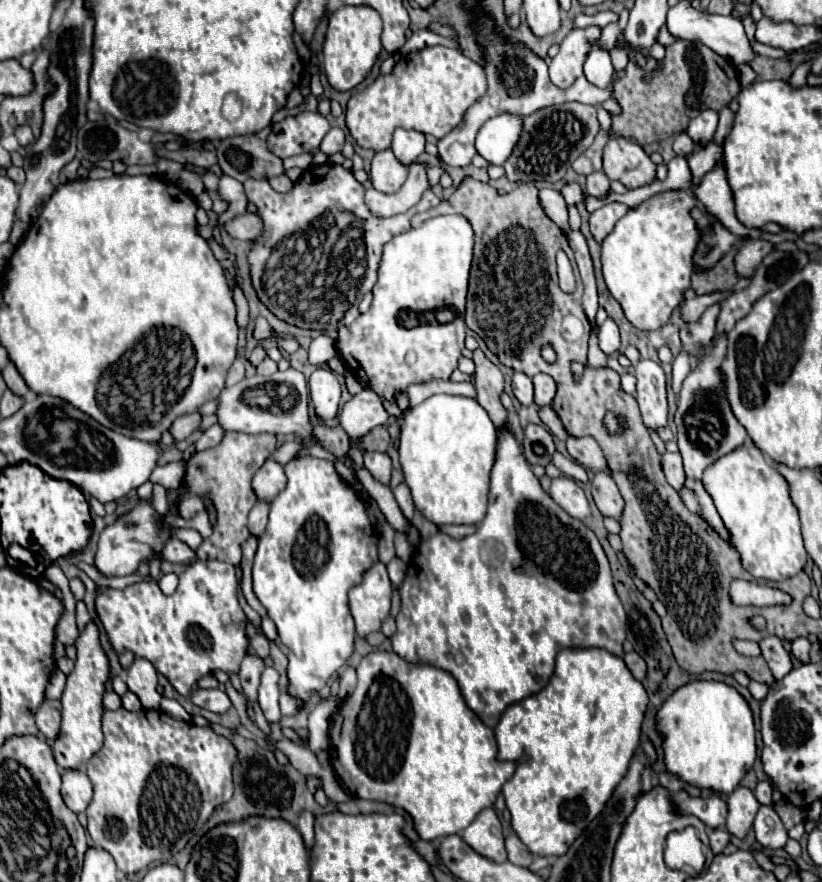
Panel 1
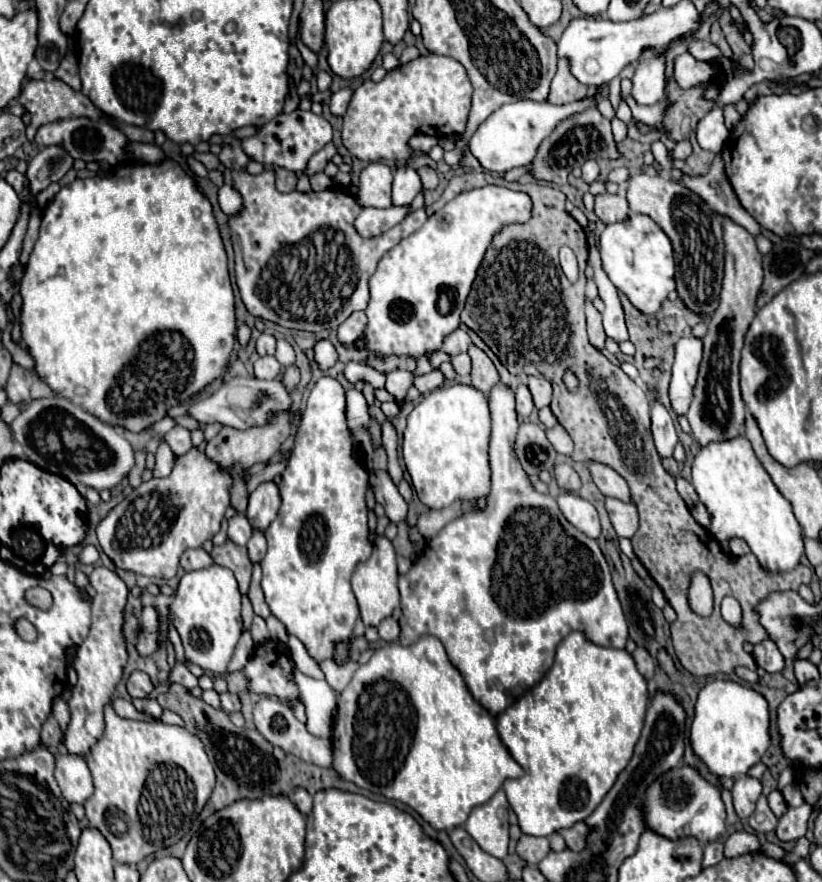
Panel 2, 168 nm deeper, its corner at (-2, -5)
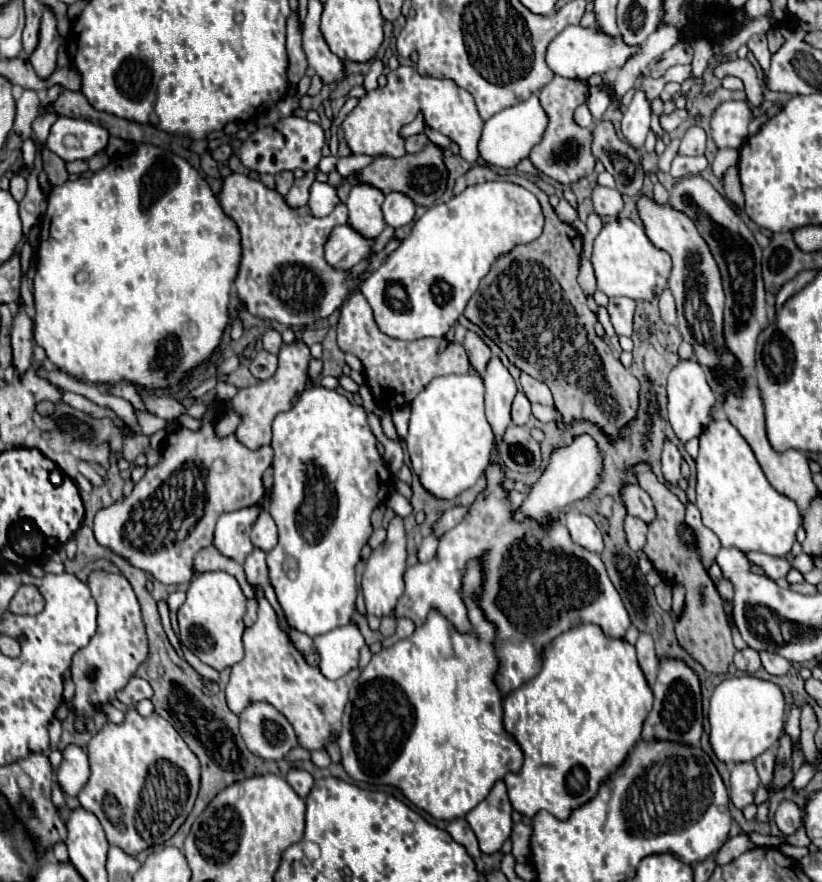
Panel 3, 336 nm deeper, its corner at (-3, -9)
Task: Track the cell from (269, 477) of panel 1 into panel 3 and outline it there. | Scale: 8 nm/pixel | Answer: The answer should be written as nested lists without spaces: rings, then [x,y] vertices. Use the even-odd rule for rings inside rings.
[[[260,509],[258,519],[252,525],[252,533],[250,539],[254,543],[254,547],[262,549],[262,551],[270,551],[276,541],[278,541],[278,533],[276,533],[276,523],[270,517],[270,513],[266,509]]]

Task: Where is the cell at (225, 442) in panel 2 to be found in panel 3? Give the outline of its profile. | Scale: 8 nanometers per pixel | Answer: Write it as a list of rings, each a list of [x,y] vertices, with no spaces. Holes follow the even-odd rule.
[[[294,341],[292,345],[282,345],[274,377],[260,381],[256,387],[246,387],[238,391],[238,395],[232,399],[232,407],[240,415],[240,425],[236,427],[234,435],[242,445],[246,445],[248,449],[260,449],[262,445],[270,445],[274,417],[292,409],[292,405],[296,405],[300,393],[306,387],[308,361],[310,361],[310,349],[302,341]]]

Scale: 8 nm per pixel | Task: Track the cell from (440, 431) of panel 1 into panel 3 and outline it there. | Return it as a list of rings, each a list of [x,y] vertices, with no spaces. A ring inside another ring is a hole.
[[[478,375],[436,377],[412,403],[406,449],[422,487],[436,499],[454,499],[484,473],[494,435],[484,417],[484,383]]]

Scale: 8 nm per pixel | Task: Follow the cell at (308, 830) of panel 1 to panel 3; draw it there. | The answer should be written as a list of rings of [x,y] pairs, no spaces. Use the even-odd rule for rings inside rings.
[[[292,769],[292,771],[286,775],[286,781],[288,781],[288,785],[290,785],[302,799],[308,797],[308,793],[310,793],[310,789],[312,789],[312,783],[314,783],[312,775],[310,775],[308,771],[302,771],[302,769]]]

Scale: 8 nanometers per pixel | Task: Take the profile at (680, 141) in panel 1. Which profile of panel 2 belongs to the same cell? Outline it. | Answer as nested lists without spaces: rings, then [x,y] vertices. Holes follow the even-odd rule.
[[[685,139],[685,141],[675,143],[675,147],[671,151],[667,151],[667,155],[669,155],[671,161],[675,161],[675,159],[687,159],[691,155],[691,151],[693,151],[691,149],[691,143]]]

